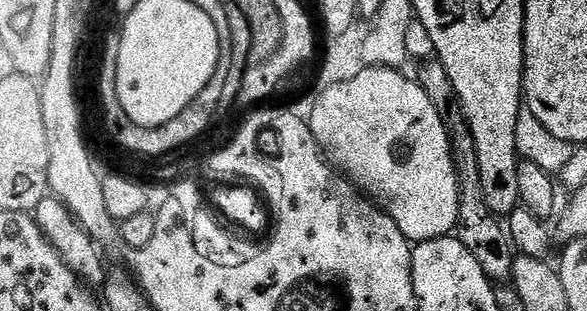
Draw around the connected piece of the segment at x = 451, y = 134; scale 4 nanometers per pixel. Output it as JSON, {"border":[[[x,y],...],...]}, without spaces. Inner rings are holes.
{"border":[[[425,59],[420,62],[420,65],[421,70],[415,74],[415,80],[423,91],[427,91],[427,99],[439,115],[444,132],[447,134],[447,144],[453,151],[453,166],[457,172],[455,236],[463,243],[463,247],[467,247],[467,251],[471,251],[471,255],[475,255],[479,267],[483,267],[483,271],[490,279],[497,283],[508,282],[513,275],[515,248],[509,237],[506,222],[491,211],[483,195],[483,179],[479,171],[475,139],[461,110],[461,100],[455,95],[455,87],[440,61]]]}

